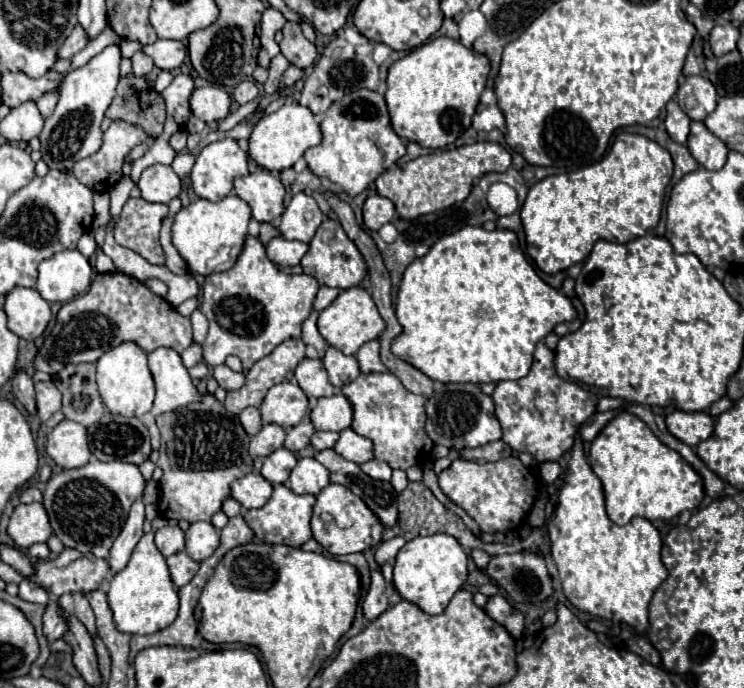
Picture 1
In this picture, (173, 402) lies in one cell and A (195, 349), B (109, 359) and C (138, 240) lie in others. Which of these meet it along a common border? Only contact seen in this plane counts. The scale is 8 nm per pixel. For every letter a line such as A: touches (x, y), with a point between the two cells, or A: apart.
A: touches (183, 362)
B: touches (153, 381)
C: apart

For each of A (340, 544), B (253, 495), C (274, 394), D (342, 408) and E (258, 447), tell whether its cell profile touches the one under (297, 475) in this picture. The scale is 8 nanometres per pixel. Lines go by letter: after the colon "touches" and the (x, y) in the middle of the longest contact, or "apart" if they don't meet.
A: touches (323, 488)
B: apart
C: apart
D: apart
E: apart

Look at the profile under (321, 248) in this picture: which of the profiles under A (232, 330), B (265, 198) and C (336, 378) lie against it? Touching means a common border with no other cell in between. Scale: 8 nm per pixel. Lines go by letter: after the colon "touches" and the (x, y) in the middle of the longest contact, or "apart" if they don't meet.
A: touches (312, 277)
B: apart
C: apart

